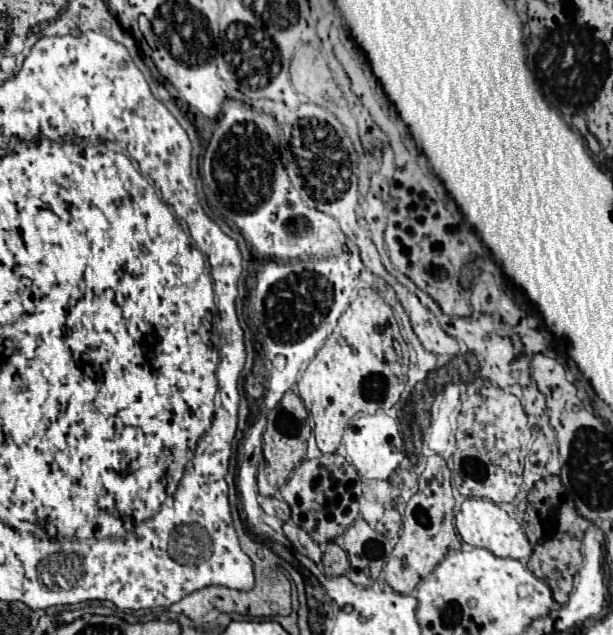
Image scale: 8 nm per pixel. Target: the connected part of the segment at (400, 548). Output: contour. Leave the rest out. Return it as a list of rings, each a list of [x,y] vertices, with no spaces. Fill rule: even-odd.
[[[432,456],[426,472],[420,476],[420,490],[406,504],[402,516],[402,534],[388,558],[384,576],[386,582],[402,594],[410,594],[422,578],[426,578],[434,566],[450,552],[460,548],[460,540],[454,530],[454,496],[450,486],[450,470],[440,456]]]

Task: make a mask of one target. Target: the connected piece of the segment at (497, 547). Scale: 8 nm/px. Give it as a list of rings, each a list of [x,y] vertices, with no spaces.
[[[464,500],[456,514],[456,528],[462,536],[462,540],[470,546],[476,548],[486,548],[492,554],[500,558],[516,558],[516,560],[526,560],[532,554],[532,546],[524,534],[524,530],[512,520],[500,506],[496,506],[490,500]]]

